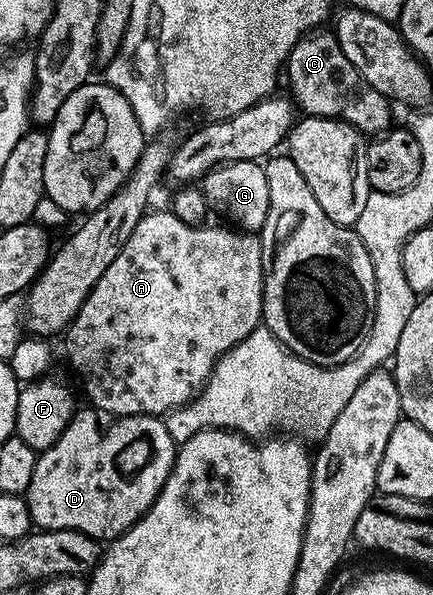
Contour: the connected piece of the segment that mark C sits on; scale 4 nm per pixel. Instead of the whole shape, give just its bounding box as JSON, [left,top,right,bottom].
[285,29,392,136]

